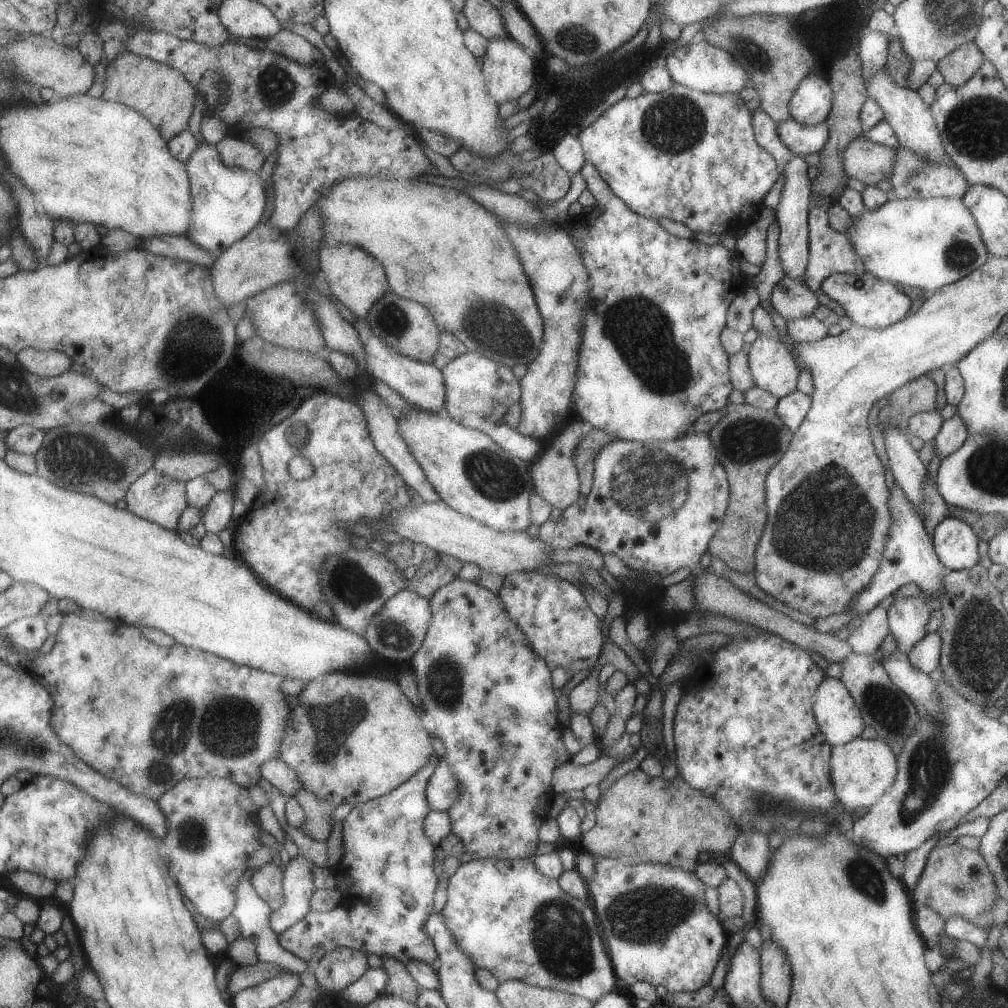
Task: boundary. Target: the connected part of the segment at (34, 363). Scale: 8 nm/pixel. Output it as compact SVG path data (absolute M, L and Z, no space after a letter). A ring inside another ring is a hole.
M25 349L19 353L24 366L32 373L42 378L56 378L72 370L74 360L69 354L58 350L40 351L38 349Z

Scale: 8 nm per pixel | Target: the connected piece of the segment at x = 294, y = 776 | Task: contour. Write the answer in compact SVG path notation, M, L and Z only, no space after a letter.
M282 757L272 758L262 766L262 778L286 792L290 798L304 789L300 772L296 772L296 768L290 766L288 761L285 761Z

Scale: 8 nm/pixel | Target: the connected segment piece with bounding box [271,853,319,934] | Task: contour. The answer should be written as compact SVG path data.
M299 854L293 858L285 869L286 904L273 912L271 924L274 932L282 934L304 920L313 911L313 898L316 895L316 880L314 880L314 862Z

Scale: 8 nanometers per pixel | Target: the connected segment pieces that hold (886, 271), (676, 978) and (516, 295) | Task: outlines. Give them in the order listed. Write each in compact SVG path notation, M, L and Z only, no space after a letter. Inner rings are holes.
M958 198L889 199L872 212L864 210L853 222L845 242L856 250L865 271L880 280L920 288L927 295L965 278L991 256L976 220Z
M614 858L595 859L594 875L589 882L592 906L598 914L599 926L606 941L615 972L620 980L631 986L642 981L656 987L663 985L668 991L698 991L709 985L723 948L730 936L708 908L705 898L706 886L695 872L672 868L668 864L648 863L627 865Z
M350 178L344 180L340 184L336 184L336 188L332 188L332 192L328 192L325 198L317 203L322 216L324 216L324 228L327 228L325 238L335 239L338 244L354 244L354 246L362 246L368 252L372 252L386 266L388 278L395 292L400 296L414 300L424 304L432 311L438 325L442 330L448 330L452 334L456 334L460 340L470 348L471 352L480 352L488 358L493 358L505 364L512 369L520 366L522 362L528 363L538 355L546 336L546 324L540 304L536 300L535 286L531 277L527 274L524 262L520 258L520 252L516 248L516 244L512 242L512 236L508 234L506 226L494 212L490 212L488 208L484 208L480 202L476 202L470 194L464 191L454 190L446 186L437 186L428 184L428 182L419 179L377 179L377 178Z

